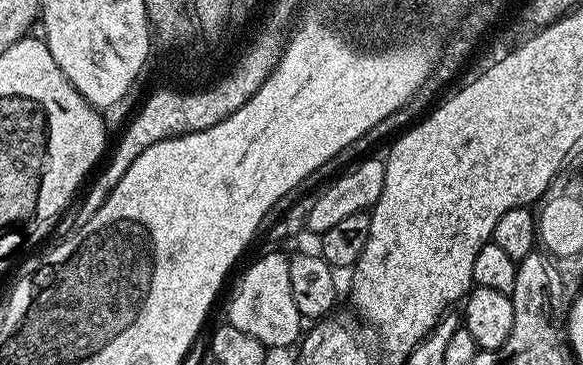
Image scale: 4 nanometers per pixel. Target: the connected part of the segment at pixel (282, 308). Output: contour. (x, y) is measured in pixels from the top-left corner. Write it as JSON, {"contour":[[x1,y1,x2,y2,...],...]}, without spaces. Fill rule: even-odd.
{"contour":[[279,249,260,256,260,259,253,260,244,269,243,276,231,295,231,304,228,305,225,315,226,322,237,325,237,329,257,337,257,341,261,341,268,348,291,347,300,342,301,332,305,327,305,320,293,301,293,292,289,285,291,260]]}

